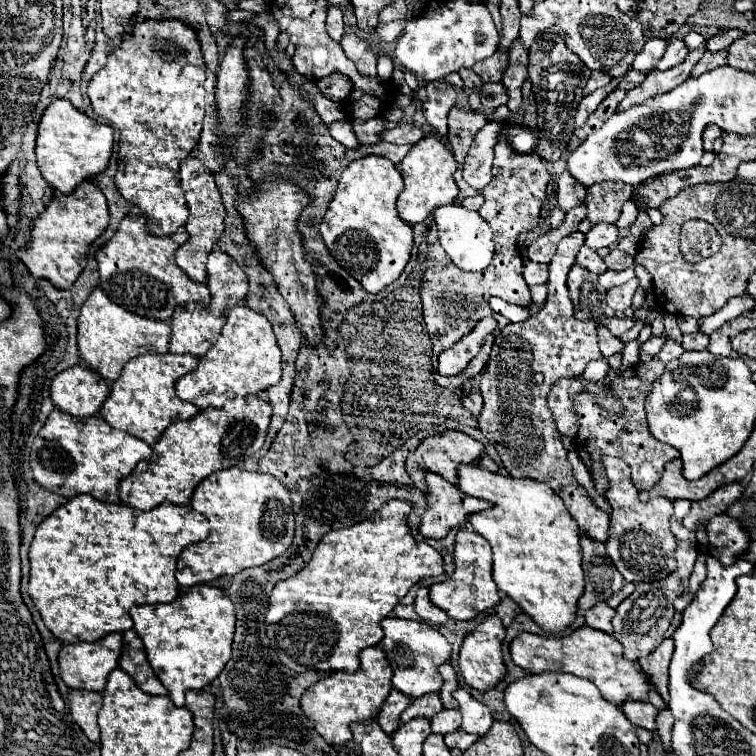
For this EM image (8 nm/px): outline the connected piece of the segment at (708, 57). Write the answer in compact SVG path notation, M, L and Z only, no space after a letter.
M723 49L723 51L717 51L717 53L705 53L703 55L703 59L695 65L695 69L693 69L693 77L699 77L701 73L705 73L705 71L711 71L711 69L717 69L717 67L721 67L721 65L725 65L727 63L727 49Z

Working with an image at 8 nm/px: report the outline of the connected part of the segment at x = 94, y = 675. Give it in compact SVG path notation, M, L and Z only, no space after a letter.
M111 633L95 643L63 645L59 651L61 679L73 689L103 691L107 675L119 665L121 633Z

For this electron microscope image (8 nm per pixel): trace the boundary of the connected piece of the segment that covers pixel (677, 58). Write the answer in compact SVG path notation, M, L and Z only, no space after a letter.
M671 39L669 45L667 45L665 55L657 61L655 69L659 69L659 71L667 71L667 69L671 69L671 67L683 63L685 57L687 57L687 53L689 53L689 49L687 49L685 41L681 41L681 39Z

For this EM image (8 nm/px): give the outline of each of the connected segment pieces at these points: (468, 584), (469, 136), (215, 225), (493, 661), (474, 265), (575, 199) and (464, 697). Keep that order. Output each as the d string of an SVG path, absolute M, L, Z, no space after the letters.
M461 529L455 541L455 573L449 581L431 585L431 601L439 609L443 609L449 617L459 619L459 621L475 619L479 613L493 609L501 601L501 597L493 581L491 567L493 567L493 555L491 555L491 545L487 543L487 539L475 531Z
M453 107L448 114L448 134L447 141L449 147L455 157L455 161L459 163L459 169L454 174L455 177L462 177L462 164L467 153L475 139L475 133L487 123L489 119L483 113L473 113L473 111L463 111Z
M187 157L181 161L181 189L185 193L187 199L187 207L189 207L189 221L187 221L187 231L189 231L189 241L183 243L175 257L177 257L177 265L193 279L193 281L205 281L207 271L205 271L205 261L209 251L213 251L215 243L219 241L221 233L223 233L223 219L225 219L225 207L221 203L221 193L215 185L213 173L203 165L201 159L197 157Z
M495 615L487 617L481 625L475 627L473 633L465 637L461 645L461 655L459 655L459 669L469 687L477 691L489 691L507 675L507 667L503 663L503 653L501 653L503 639L505 639L505 627L501 619Z
M443 205L433 211L433 219L439 231L439 241L451 261L463 271L483 271L493 259L493 233L489 223L477 213L469 211L463 205Z
M565 169L561 177L557 179L557 203L561 209L569 211L571 207L577 207L585 201L585 187L571 177L571 173Z
M463 687L453 691L453 697L459 701L459 711L463 715L463 725L461 729L465 733L475 733L475 735L485 735L493 723L491 711L487 705L479 703L475 697L471 697Z

